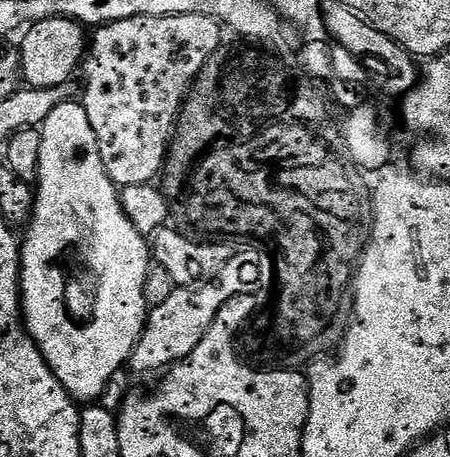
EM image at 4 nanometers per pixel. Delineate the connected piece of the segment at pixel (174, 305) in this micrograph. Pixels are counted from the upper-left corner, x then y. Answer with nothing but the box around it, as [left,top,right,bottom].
[129,249,276,375]

